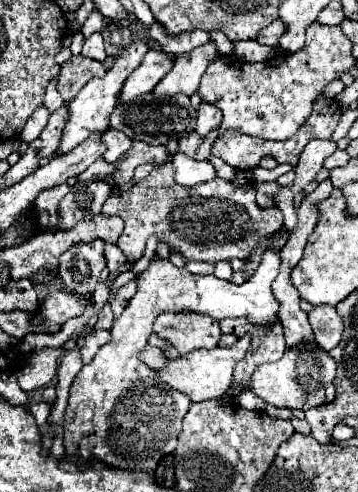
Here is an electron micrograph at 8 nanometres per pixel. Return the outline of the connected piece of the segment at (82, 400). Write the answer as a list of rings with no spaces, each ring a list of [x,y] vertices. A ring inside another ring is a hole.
[[[267,251],[267,253],[263,255],[263,261],[261,261],[259,269],[255,271],[255,275],[253,275],[247,283],[243,283],[243,285],[233,285],[233,283],[227,283],[227,281],[223,281],[223,279],[217,279],[215,275],[193,275],[193,273],[189,273],[187,269],[179,269],[179,267],[175,267],[169,259],[159,259],[157,255],[153,255],[149,267],[147,267],[143,273],[137,275],[137,293],[135,293],[135,297],[131,299],[131,303],[127,305],[127,309],[119,315],[119,319],[115,319],[115,323],[113,323],[113,329],[111,329],[111,341],[105,343],[105,345],[97,351],[97,355],[93,357],[91,363],[83,365],[83,369],[79,371],[79,375],[77,375],[75,381],[73,381],[71,395],[69,395],[69,405],[67,405],[67,409],[65,409],[65,423],[63,423],[63,445],[65,445],[65,455],[67,455],[67,457],[73,457],[73,459],[77,461],[77,459],[79,459],[79,453],[77,453],[77,441],[79,441],[79,437],[83,437],[85,433],[93,433],[93,435],[97,435],[97,445],[95,445],[95,449],[93,449],[93,453],[91,453],[91,457],[89,457],[91,463],[93,463],[93,461],[101,461],[101,463],[105,463],[107,467],[129,469],[129,471],[155,471],[157,465],[159,465],[159,461],[161,461],[165,455],[169,455],[169,453],[175,451],[175,447],[177,447],[177,437],[175,437],[175,433],[179,433],[179,429],[181,429],[181,421],[183,421],[183,417],[187,415],[187,411],[189,411],[189,407],[191,407],[191,401],[187,399],[187,395],[181,395],[179,391],[175,391],[175,389],[167,387],[165,383],[161,383],[159,377],[155,375],[155,371],[151,371],[149,367],[145,367],[145,365],[137,359],[139,349],[147,345],[147,337],[153,333],[153,321],[155,321],[155,317],[157,317],[161,311],[183,311],[183,309],[191,309],[191,311],[195,311],[195,313],[211,315],[211,317],[217,319],[217,321],[221,321],[221,319],[225,319],[225,317],[247,317],[249,321],[253,321],[253,323],[257,323],[257,325],[259,325],[259,323],[273,321],[273,319],[277,317],[279,303],[275,301],[275,297],[273,297],[273,293],[271,293],[271,283],[273,283],[273,279],[275,279],[277,273],[279,273],[279,263],[281,263],[281,261],[279,261],[279,253],[275,253],[275,251]]]

